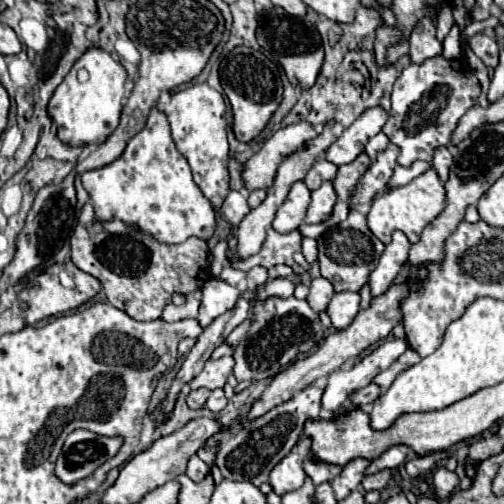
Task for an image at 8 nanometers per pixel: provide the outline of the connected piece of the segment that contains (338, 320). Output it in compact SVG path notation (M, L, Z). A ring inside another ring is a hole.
M338 292L328 304L328 316L334 330L344 330L360 310L358 292Z

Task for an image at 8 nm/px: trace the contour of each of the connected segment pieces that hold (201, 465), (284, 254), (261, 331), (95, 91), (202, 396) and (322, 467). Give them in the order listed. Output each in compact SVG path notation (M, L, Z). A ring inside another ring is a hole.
M192 456L188 460L188 466L186 466L186 476L192 480L192 482L202 482L210 472L210 466L206 462L202 462L198 456Z
M270 228L260 252L252 254L244 260L234 260L238 240L234 236L230 236L228 250L226 250L228 264L230 264L230 268L242 270L242 272L248 272L252 266L264 266L264 268L272 268L276 264L292 266L294 264L292 256L294 256L294 252L300 250L300 240L302 240L302 236L298 234L298 230L288 232L288 234L278 234L274 228Z
M268 296L266 300L254 298L252 300L252 316L250 328L234 348L234 370L238 382L242 380L266 380L276 376L284 366L294 362L300 354L310 352L324 336L322 322L318 314L308 306L306 300L298 300L294 296L280 298Z
M100 48L86 50L86 54L72 66L70 74L62 80L62 84L54 90L54 96L50 98L50 104L48 104L48 116L56 122L58 138L68 146L98 146L98 144L106 142L106 138L118 128L118 122L120 122L120 110L122 110L122 98L124 98L124 82L126 82L126 70L122 68L120 62L116 62L108 52L104 52ZM80 68L84 68L88 72L86 82L80 82L76 78Z
M192 390L192 392L188 394L186 402L188 402L188 406L190 406L192 410L204 408L204 404L206 404L206 398L208 398L208 394L210 394L210 390Z
M306 458L306 462L304 462L304 472L312 478L312 482L314 482L316 486L334 480L334 478L340 474L340 470L342 470L340 466L320 464L320 462L314 462L314 460L310 460L310 458Z

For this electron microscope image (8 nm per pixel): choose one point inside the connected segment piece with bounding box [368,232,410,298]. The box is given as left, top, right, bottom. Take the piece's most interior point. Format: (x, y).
(395, 254)

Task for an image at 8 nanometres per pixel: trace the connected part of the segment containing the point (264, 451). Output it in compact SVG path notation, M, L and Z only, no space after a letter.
M310 384L302 392L294 394L288 402L272 408L262 418L256 418L250 422L250 426L238 430L228 440L220 442L218 454L214 464L222 472L224 478L234 482L252 482L254 486L260 486L262 482L268 482L270 470L292 450L292 446L302 436L302 426L306 418L318 418L320 414L320 400L322 400L324 388Z

